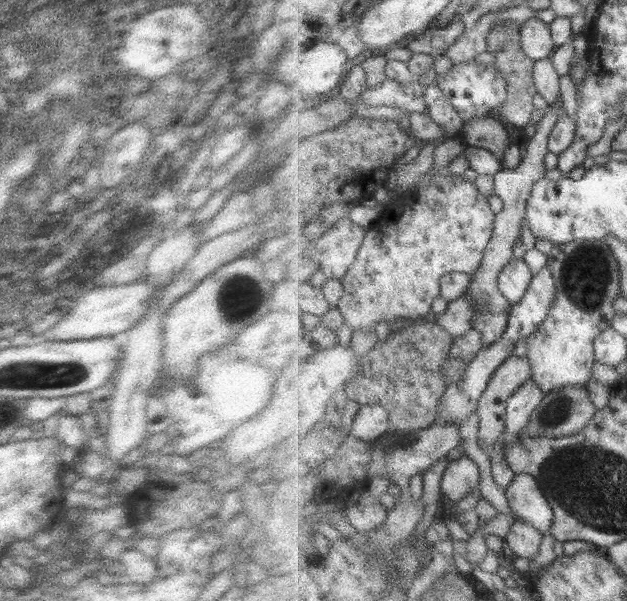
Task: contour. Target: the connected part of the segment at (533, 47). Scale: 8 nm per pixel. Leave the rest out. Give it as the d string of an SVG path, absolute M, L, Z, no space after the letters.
M530 18L521 25L521 51L536 62L550 58L558 45L553 39L550 24Z

